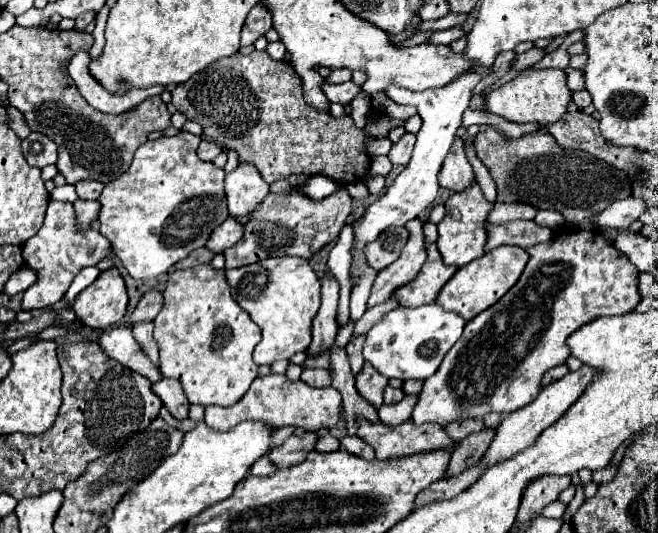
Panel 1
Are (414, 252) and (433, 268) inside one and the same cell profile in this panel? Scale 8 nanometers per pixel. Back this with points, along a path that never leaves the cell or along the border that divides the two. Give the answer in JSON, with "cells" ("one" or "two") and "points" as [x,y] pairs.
{"cells":"two","points":[[393,297],[393,294],[399,288],[406,286],[417,277],[427,259],[426,249]]}

